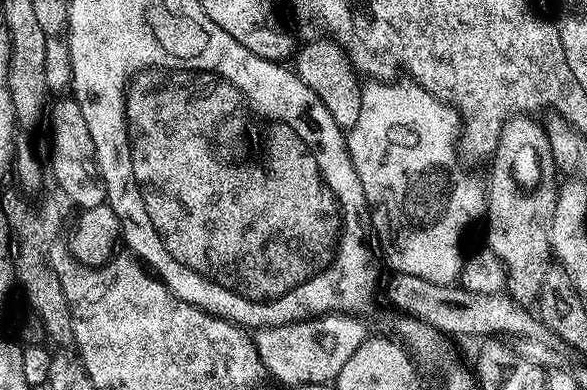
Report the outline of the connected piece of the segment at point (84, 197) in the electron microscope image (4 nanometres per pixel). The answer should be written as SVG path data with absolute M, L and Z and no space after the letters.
M61 95L56 100L52 102L47 113L47 125L49 121L49 129L53 132L52 180L53 177L57 180L57 185L65 192L66 199L74 201L78 210L104 205L107 201L105 181L101 177L101 168L97 165L97 152L95 143L91 143L87 118L83 116L79 103L72 95Z

